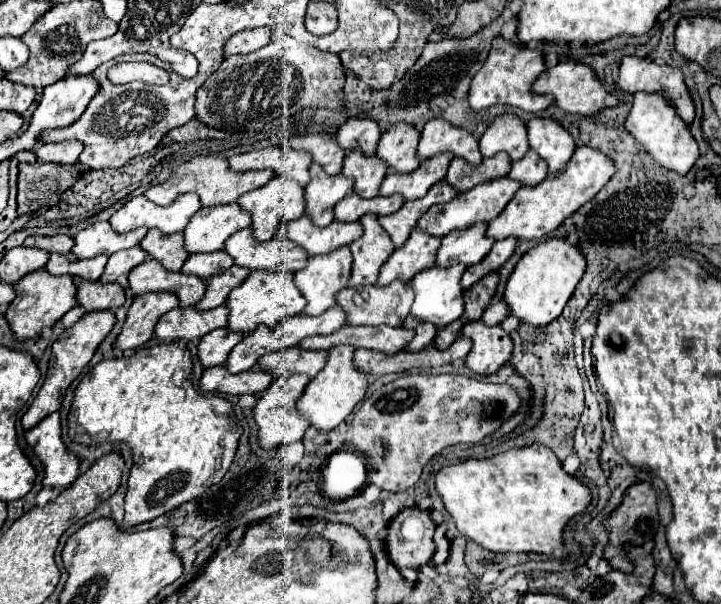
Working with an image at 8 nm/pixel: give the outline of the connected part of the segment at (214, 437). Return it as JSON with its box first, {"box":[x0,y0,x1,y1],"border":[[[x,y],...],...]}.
{"box":[68,342,242,526],"border":[[[184,342],[156,344],[136,350],[132,356],[98,362],[78,384],[68,414],[70,438],[82,444],[126,442],[134,450],[134,466],[128,478],[124,524],[136,526],[154,520],[168,510],[200,496],[208,486],[218,484],[228,472],[242,426],[234,416],[232,402],[220,396],[204,396],[192,386],[192,356]]]}

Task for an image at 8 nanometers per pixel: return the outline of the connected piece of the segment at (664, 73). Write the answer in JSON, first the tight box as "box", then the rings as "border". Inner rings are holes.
{"box":[618,56,694,124],"border":[[[626,56],[620,64],[620,80],[618,86],[624,92],[660,92],[668,100],[674,100],[674,106],[686,124],[694,120],[694,102],[684,84],[682,70],[656,64],[648,58]]]}

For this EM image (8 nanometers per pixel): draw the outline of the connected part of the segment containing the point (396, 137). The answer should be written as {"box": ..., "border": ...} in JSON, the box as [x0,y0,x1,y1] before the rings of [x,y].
{"box":[376,122,420,172],"border":[[[396,122],[390,130],[386,130],[380,138],[380,144],[378,144],[378,150],[376,154],[386,160],[390,172],[412,172],[420,166],[420,158],[418,158],[418,140],[420,140],[420,132],[412,126],[412,124],[406,124],[406,122]]]}

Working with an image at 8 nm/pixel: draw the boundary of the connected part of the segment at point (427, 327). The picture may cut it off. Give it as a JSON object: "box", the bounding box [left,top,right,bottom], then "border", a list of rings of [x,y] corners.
{"box":[404,314,438,352],"border":[[[412,314],[406,316],[406,322],[404,322],[406,328],[414,328],[416,334],[412,338],[412,342],[406,346],[406,350],[414,352],[414,350],[420,350],[422,344],[432,344],[434,338],[436,338],[436,332],[438,332],[438,326],[430,324],[430,322],[420,322],[418,318],[414,318]]]}

